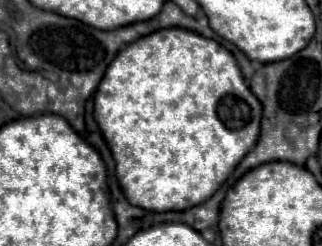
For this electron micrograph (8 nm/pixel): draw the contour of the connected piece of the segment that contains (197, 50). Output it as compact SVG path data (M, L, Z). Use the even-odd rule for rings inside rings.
M170 27L126 45L106 69L94 95L94 117L116 159L126 199L148 211L184 211L208 201L254 147L262 105L246 87L236 59L214 39Z

